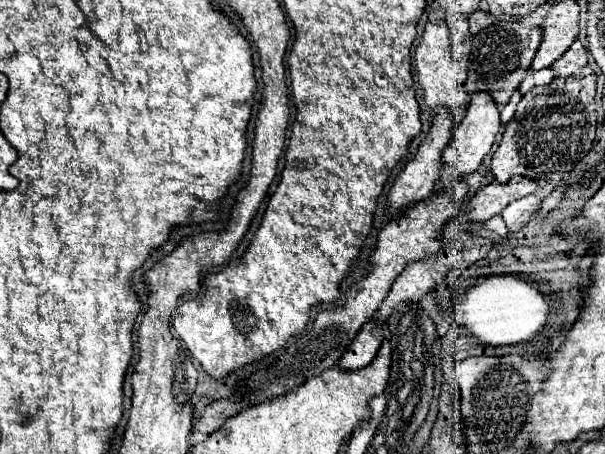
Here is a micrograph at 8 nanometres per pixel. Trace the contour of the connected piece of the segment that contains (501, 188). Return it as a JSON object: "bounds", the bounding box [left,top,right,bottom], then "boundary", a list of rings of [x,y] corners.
{"bounds":[463,175,539,223],"boundary":[[[521,175],[519,177],[511,177],[507,183],[493,181],[487,187],[479,189],[473,195],[473,199],[467,199],[463,209],[465,209],[469,221],[485,223],[493,215],[499,215],[515,199],[527,197],[527,195],[535,193],[537,189],[539,189],[539,185],[533,179],[521,177]]]}

